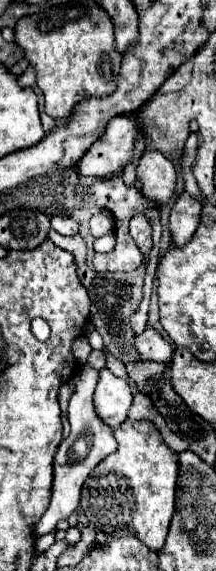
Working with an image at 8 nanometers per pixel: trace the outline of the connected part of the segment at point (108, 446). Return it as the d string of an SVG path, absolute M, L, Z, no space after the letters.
M83 365L81 371L75 377L75 393L71 395L69 401L69 423L71 423L71 433L67 439L63 439L55 451L53 459L53 487L51 487L51 501L47 511L41 515L41 519L33 527L33 535L41 537L57 529L57 523L61 519L69 519L73 511L79 509L79 499L81 499L81 487L89 473L109 455L117 449L117 441L113 437L113 431L97 417L95 407L93 407L93 391L97 385L97 371L91 369L89 365Z

